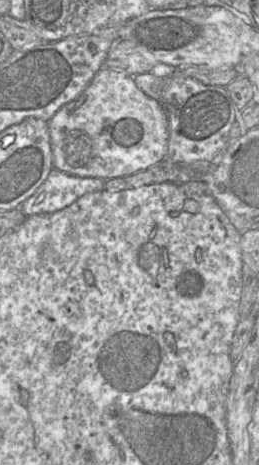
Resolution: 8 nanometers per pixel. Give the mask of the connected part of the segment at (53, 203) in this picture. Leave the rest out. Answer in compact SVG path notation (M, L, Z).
M53 167L42 185L17 209L25 216L53 213L87 193L103 190L105 181L97 177L70 175Z

